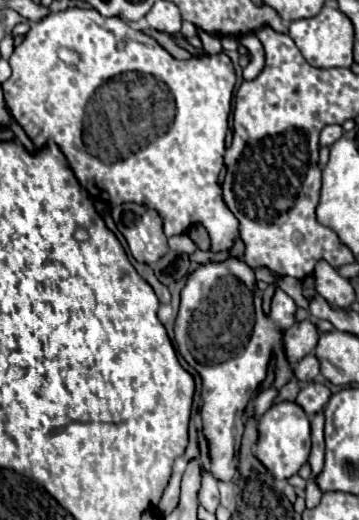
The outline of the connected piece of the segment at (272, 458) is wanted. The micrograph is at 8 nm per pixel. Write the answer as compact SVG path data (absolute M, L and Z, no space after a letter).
M291 401L275 403L259 419L259 441L257 441L257 459L275 475L275 479L289 479L299 471L307 461L311 451L311 429L305 411Z

